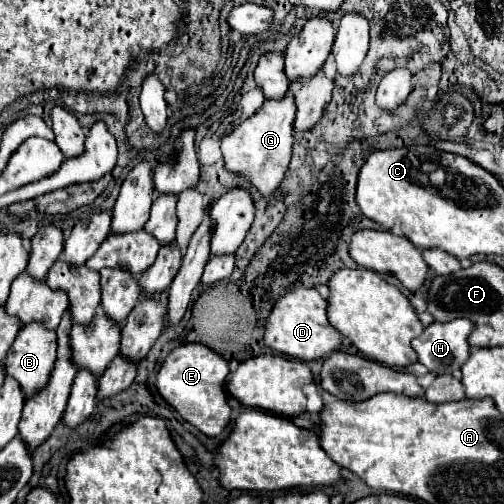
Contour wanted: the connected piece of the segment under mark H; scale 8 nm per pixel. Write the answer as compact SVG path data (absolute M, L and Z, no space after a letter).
M455 319L449 323L431 323L411 345L429 371L443 375L461 369L471 353L469 335L475 323L469 319Z

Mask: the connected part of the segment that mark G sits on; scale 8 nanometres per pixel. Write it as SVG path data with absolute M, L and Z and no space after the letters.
M287 95L283 101L265 101L255 115L251 115L247 121L237 125L229 135L221 139L225 169L229 173L243 175L265 199L269 199L279 189L289 169L293 119L295 119L295 103L291 95Z

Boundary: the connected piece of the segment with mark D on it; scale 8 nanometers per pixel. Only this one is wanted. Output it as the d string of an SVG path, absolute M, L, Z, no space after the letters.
M315 287L293 289L275 303L271 317L265 327L265 343L275 351L295 357L301 361L327 359L331 353L339 351L343 345L343 335L327 319L327 299L319 295Z

